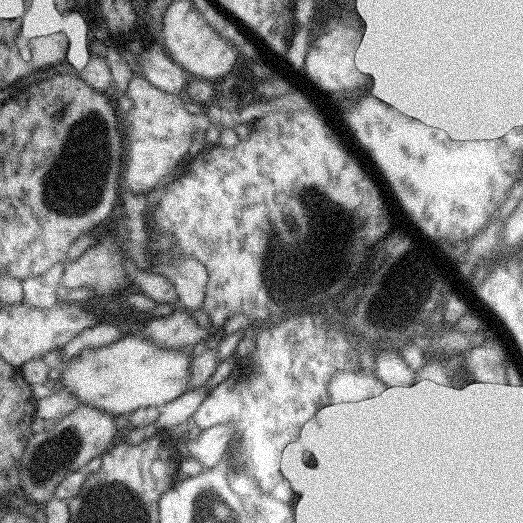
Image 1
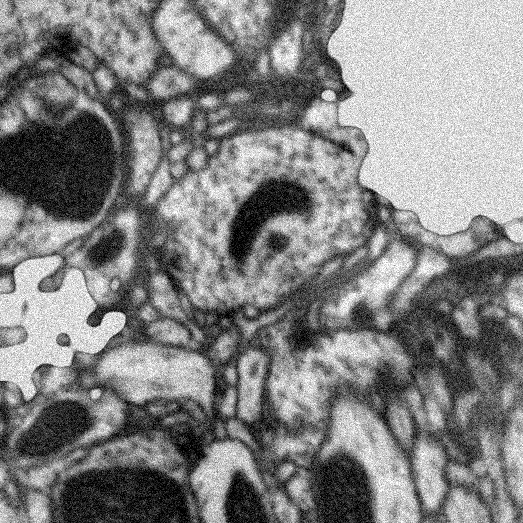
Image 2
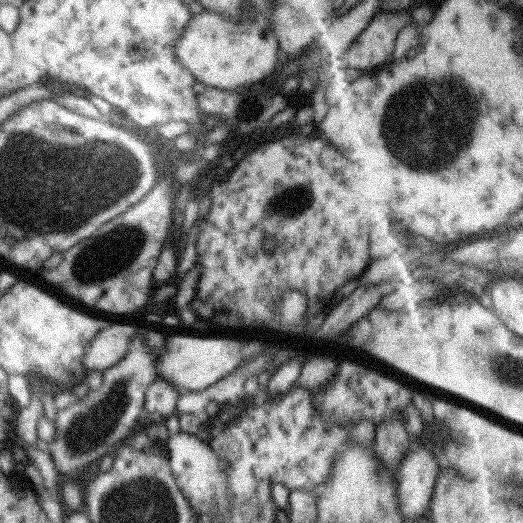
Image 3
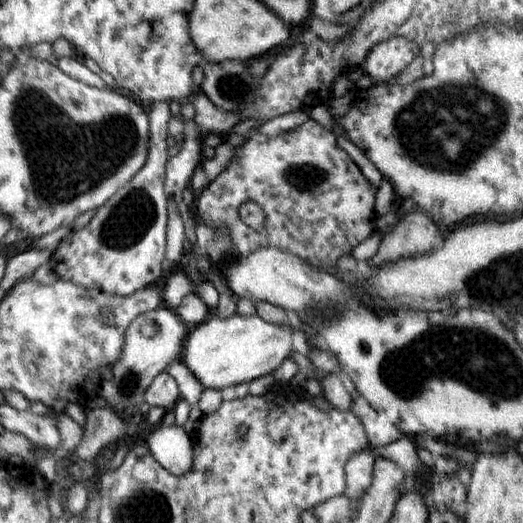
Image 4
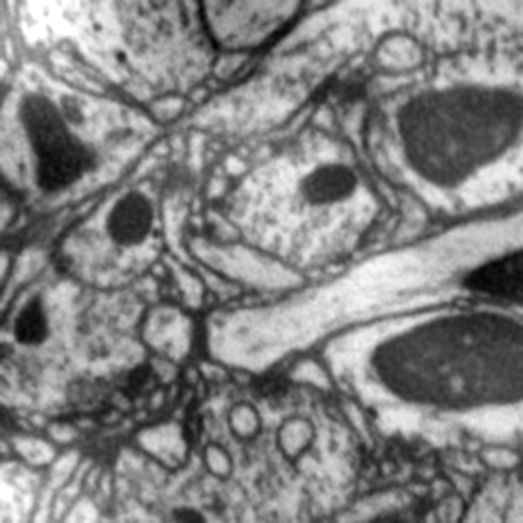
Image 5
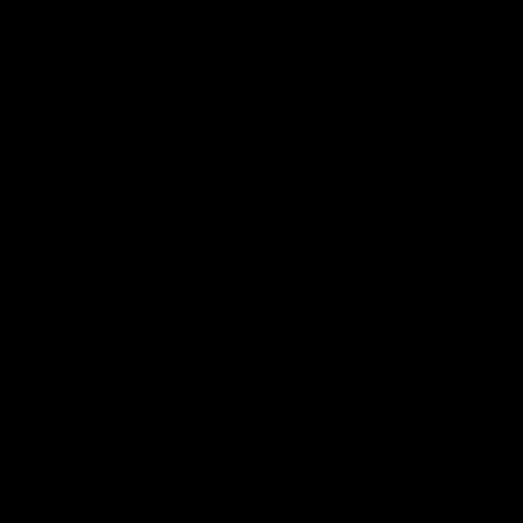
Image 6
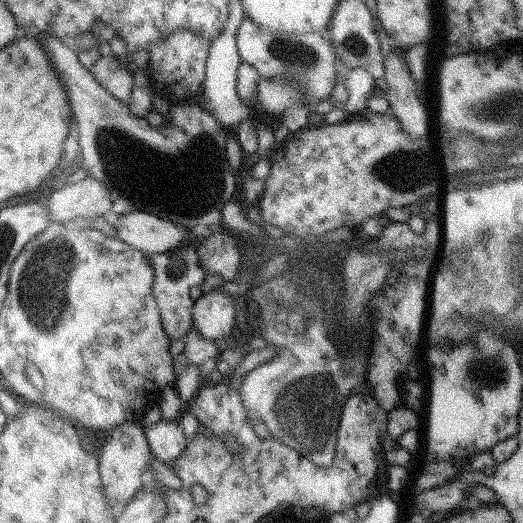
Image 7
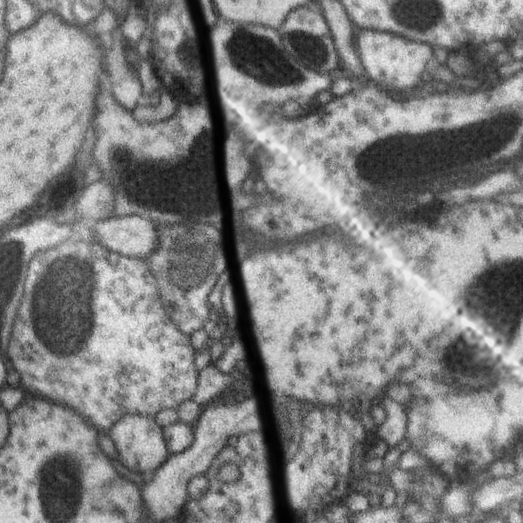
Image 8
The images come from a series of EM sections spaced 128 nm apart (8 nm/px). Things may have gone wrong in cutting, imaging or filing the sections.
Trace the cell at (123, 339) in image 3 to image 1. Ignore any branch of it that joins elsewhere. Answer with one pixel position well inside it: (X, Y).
(54, 407)

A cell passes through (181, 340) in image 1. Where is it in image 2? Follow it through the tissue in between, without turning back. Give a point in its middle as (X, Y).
(167, 332)

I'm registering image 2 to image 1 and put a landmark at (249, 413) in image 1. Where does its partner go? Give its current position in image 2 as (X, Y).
(258, 399)

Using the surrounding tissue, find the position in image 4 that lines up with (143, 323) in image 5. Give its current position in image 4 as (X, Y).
(148, 325)

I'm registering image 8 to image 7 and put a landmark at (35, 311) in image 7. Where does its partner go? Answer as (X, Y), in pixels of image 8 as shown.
(56, 332)

